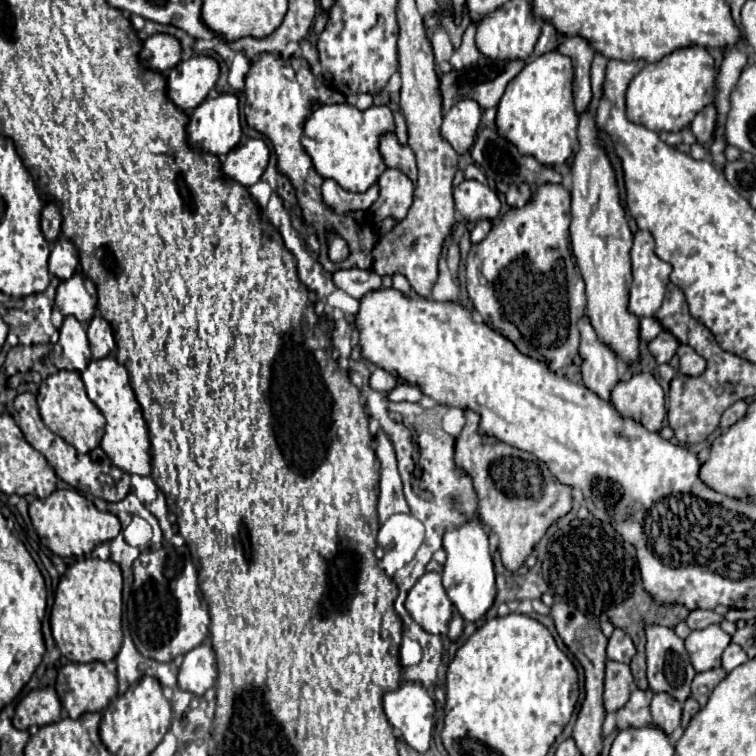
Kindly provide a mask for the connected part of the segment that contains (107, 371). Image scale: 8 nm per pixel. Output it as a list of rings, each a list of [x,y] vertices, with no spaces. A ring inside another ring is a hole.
[[[112,356],[92,360],[84,372],[80,372],[82,382],[86,386],[88,398],[100,408],[100,412],[106,418],[104,438],[100,442],[102,450],[108,454],[114,466],[118,466],[122,472],[148,476],[150,474],[150,436],[146,422],[142,418],[140,404],[132,392],[130,376],[122,364],[118,364]]]

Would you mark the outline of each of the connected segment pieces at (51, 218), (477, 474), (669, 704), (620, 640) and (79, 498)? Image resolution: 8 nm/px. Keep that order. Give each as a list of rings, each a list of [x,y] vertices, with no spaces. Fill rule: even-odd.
[[[46,202],[46,206],[42,208],[42,234],[44,234],[44,238],[54,242],[60,236],[60,226],[62,226],[60,208],[54,202]]]
[[[464,410],[466,424],[456,438],[456,464],[464,468],[472,480],[480,498],[480,520],[490,524],[498,534],[498,550],[506,570],[518,570],[534,544],[546,534],[550,524],[566,516],[572,508],[570,488],[560,484],[552,472],[534,454],[518,450],[500,442],[494,436],[484,436],[478,430],[480,416],[472,410]]]
[[[660,692],[660,694],[654,694],[652,698],[652,704],[650,704],[650,710],[652,710],[652,720],[656,726],[660,726],[666,734],[672,734],[674,728],[680,726],[680,716],[682,716],[682,704]]]
[[[614,628],[610,640],[608,640],[608,648],[606,648],[606,656],[608,660],[616,660],[616,662],[630,662],[632,656],[636,654],[636,648],[632,644],[632,638],[620,630],[620,628]]]
[[[54,490],[48,498],[36,498],[28,506],[28,514],[40,542],[50,548],[56,556],[88,556],[98,544],[108,542],[122,530],[120,520],[112,512],[100,512],[90,500],[76,490]]]

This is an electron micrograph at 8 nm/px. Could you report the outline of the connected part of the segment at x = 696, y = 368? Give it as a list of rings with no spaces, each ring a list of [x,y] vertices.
[[[680,344],[676,350],[678,358],[680,358],[680,372],[686,376],[700,376],[706,368],[706,360],[696,354],[694,348],[690,348],[688,344]]]

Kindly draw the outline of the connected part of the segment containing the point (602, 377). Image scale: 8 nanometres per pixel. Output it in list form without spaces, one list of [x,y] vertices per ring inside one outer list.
[[[586,316],[578,322],[580,330],[580,358],[582,358],[582,382],[588,390],[598,394],[602,400],[610,400],[612,388],[618,384],[628,366],[616,358],[616,354],[598,340],[590,320]]]

